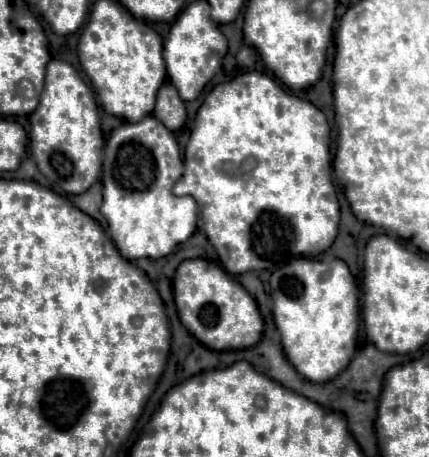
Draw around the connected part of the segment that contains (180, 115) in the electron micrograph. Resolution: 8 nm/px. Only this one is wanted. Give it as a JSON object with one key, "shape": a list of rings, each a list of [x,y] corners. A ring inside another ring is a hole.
{"shape":[[[164,84],[158,92],[158,100],[156,100],[156,108],[154,108],[154,116],[164,122],[164,126],[168,126],[168,130],[176,132],[184,126],[186,122],[186,106],[180,100],[176,88],[172,84]]]}

